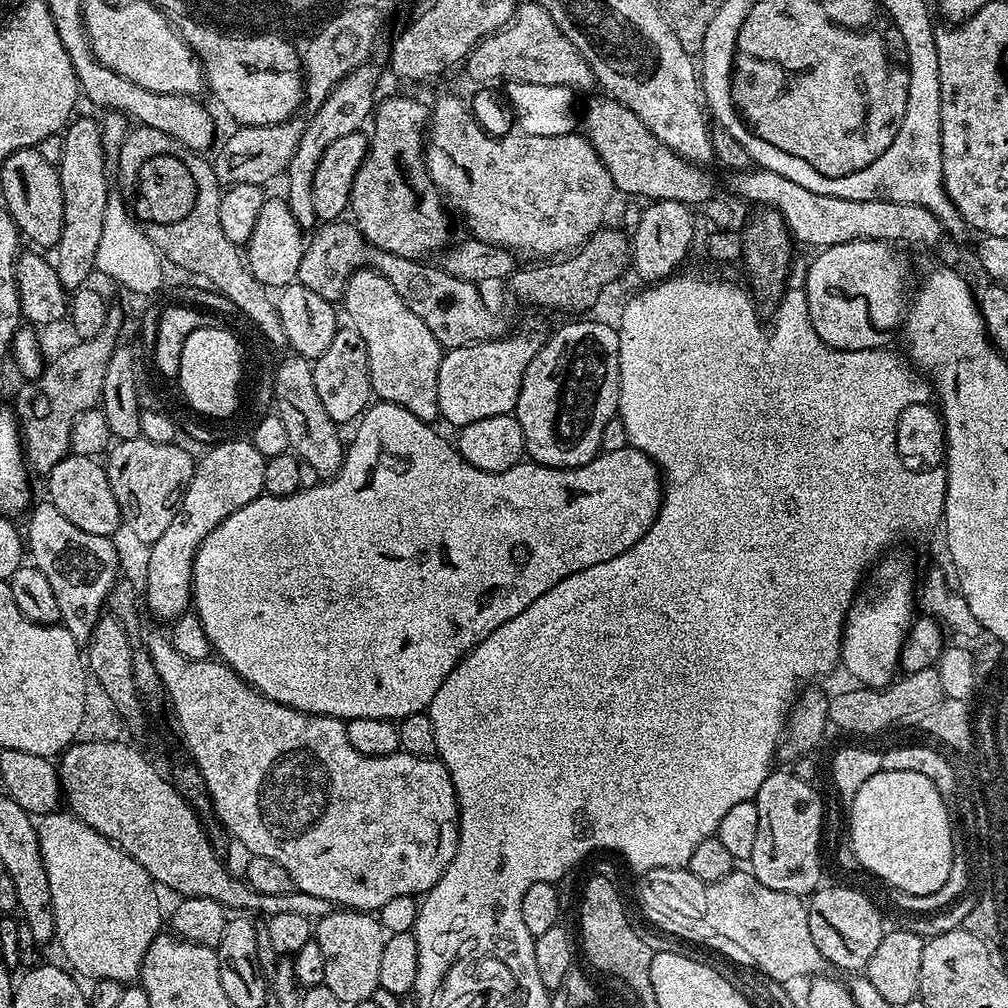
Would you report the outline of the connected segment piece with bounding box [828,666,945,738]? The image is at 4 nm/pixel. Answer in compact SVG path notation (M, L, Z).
M933 666L901 675L887 688L852 686L849 692L840 692L836 697L833 695L828 702L828 718L844 732L857 732L863 738L869 738L873 729L883 727L888 721L929 711L944 700L942 681L938 679L938 670Z

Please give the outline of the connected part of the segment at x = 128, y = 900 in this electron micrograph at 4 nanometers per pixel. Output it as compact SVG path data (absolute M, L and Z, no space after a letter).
M67 811L47 812L46 815L39 817L36 833L40 839L40 849L44 852L46 878L50 878L50 902L54 910L54 926L56 927L54 940L55 943L60 943L60 948L64 951L65 958L68 959L69 965L67 964L67 967L77 977L89 976L89 981L92 982L104 979L114 979L121 982L135 981L139 977L140 967L146 958L146 950L150 950L150 942L154 942L154 938L161 935L162 932L162 928L160 928L160 900L156 897L158 888L152 877L146 874L146 870L142 870L142 866L138 866L138 862L134 862L134 858L130 858L116 844L111 844L105 836L98 834L98 830L86 826L78 817Z

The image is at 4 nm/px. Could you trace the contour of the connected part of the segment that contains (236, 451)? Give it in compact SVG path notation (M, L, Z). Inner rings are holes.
M247 439L229 440L211 445L204 457L199 457L196 473L180 504L174 522L151 544L149 573L142 589L146 608L160 620L171 622L189 611L192 598L192 567L196 552L211 532L230 514L242 510L264 492L265 456Z

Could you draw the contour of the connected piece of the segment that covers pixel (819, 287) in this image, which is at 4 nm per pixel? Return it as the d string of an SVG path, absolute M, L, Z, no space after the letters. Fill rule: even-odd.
M855 240L819 249L811 257L808 277L803 288L808 299L810 322L826 346L846 350L878 348L885 343L884 336L901 327L906 316L904 279L908 276L908 264L895 252L891 243L882 240Z

